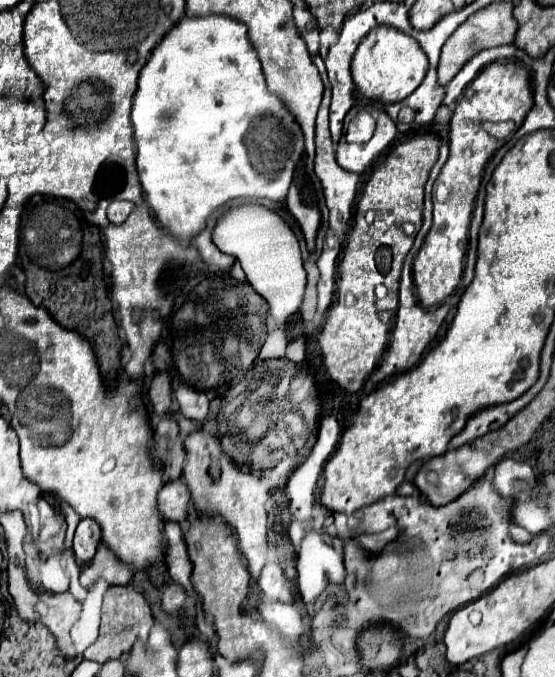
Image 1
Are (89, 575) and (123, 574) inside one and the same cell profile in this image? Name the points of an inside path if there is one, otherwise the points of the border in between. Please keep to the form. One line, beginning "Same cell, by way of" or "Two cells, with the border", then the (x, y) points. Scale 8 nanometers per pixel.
Same cell, by way of (106, 564)

